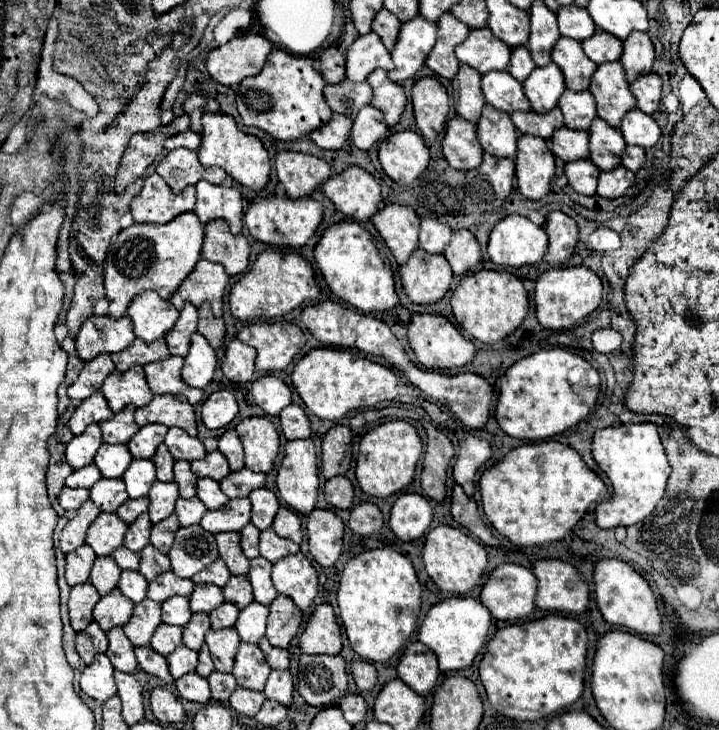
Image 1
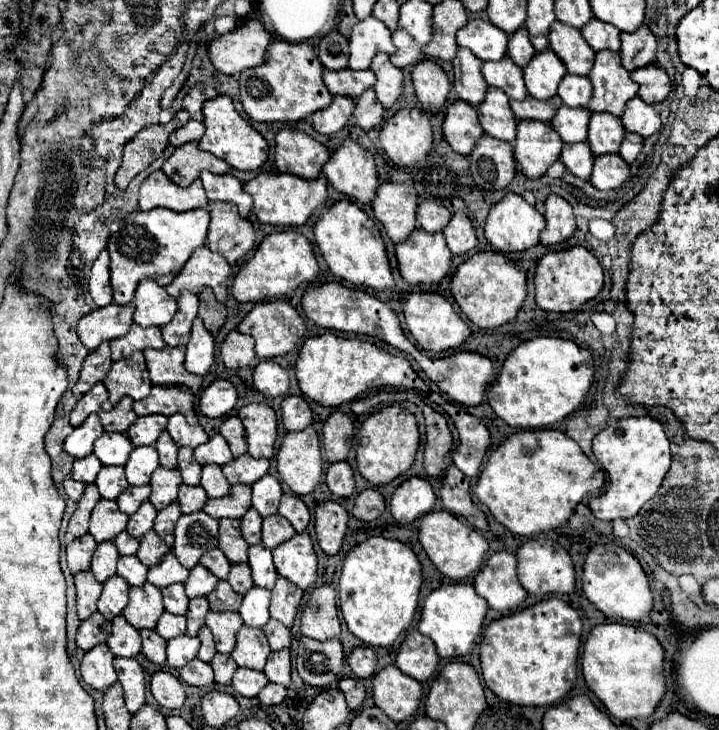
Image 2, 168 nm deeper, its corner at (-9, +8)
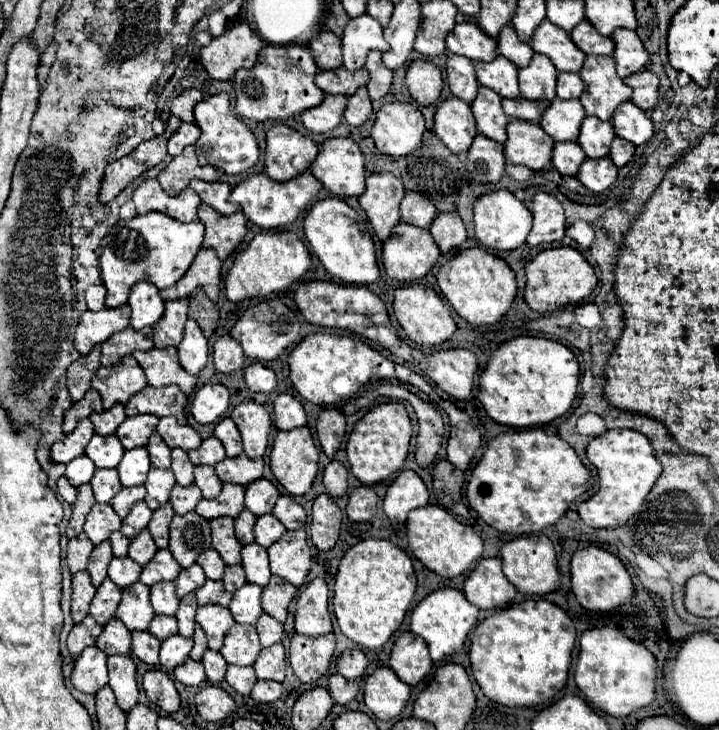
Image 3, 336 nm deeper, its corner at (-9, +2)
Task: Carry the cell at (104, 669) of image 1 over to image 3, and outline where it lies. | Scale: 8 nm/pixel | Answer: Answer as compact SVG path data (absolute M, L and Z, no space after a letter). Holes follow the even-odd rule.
M86 647L74 663L74 671L70 675L72 685L82 693L96 693L108 683L106 673L106 655L98 647Z

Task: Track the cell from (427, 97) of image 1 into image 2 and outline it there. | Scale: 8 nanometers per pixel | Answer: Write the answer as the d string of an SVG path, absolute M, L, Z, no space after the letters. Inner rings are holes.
M430 59L420 61L412 71L416 97L426 113L438 113L446 105L450 93L450 81L440 65Z

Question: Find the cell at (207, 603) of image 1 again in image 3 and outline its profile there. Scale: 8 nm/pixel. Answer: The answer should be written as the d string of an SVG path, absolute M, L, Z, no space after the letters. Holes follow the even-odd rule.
M196 563L188 569L180 569L180 575L176 577L176 595L182 599L182 595L196 591L204 581L206 581L206 575Z

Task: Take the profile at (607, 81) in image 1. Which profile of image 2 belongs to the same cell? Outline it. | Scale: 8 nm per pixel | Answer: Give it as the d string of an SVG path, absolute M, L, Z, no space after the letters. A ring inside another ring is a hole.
M598 51L596 63L588 77L594 85L590 111L608 111L622 117L624 105L638 95L638 85L622 67L620 55L614 51Z

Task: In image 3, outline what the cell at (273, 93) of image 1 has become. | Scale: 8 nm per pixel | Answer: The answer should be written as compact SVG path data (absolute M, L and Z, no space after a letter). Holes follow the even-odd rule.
M264 45L258 55L256 65L252 69L240 69L234 75L236 113L240 117L260 123L260 121L268 121L268 119L270 121L288 119L310 107L316 107L324 99L324 93L314 83L316 73L318 73L318 67L316 67L308 47Z

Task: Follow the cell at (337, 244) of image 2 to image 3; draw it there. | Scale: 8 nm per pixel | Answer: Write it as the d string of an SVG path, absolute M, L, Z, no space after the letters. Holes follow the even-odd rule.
M328 197L328 199L316 201L304 219L304 235L312 251L324 265L324 269L330 275L338 277L340 281L354 283L354 285L366 285L366 283L374 283L380 277L374 243L366 229L366 223L342 199Z

